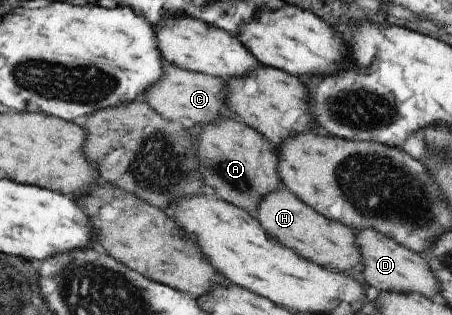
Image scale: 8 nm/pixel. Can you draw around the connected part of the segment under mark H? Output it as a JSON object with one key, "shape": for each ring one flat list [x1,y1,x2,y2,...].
{"shape":[[287,188,270,191,260,199,254,212,255,218,265,233,283,247,293,249,299,257,313,261,329,269,352,269,361,262,361,252,355,237,355,231,340,221,333,221,317,213,310,205,301,201]]}

